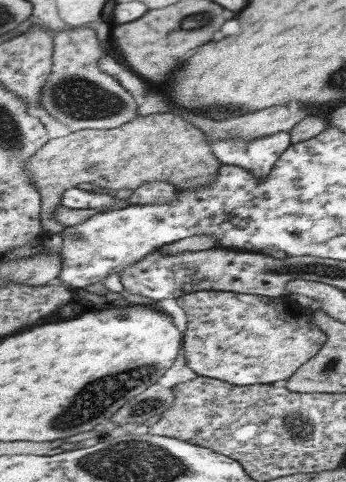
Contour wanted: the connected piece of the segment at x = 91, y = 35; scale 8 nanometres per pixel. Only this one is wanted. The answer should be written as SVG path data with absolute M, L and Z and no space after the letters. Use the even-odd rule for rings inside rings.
M75 27L53 35L53 69L50 80L42 92L42 107L55 120L79 129L115 129L138 115L139 105L135 97L125 91L123 85L105 71L99 69L99 59L109 54L109 49L97 39L97 31L91 27Z

